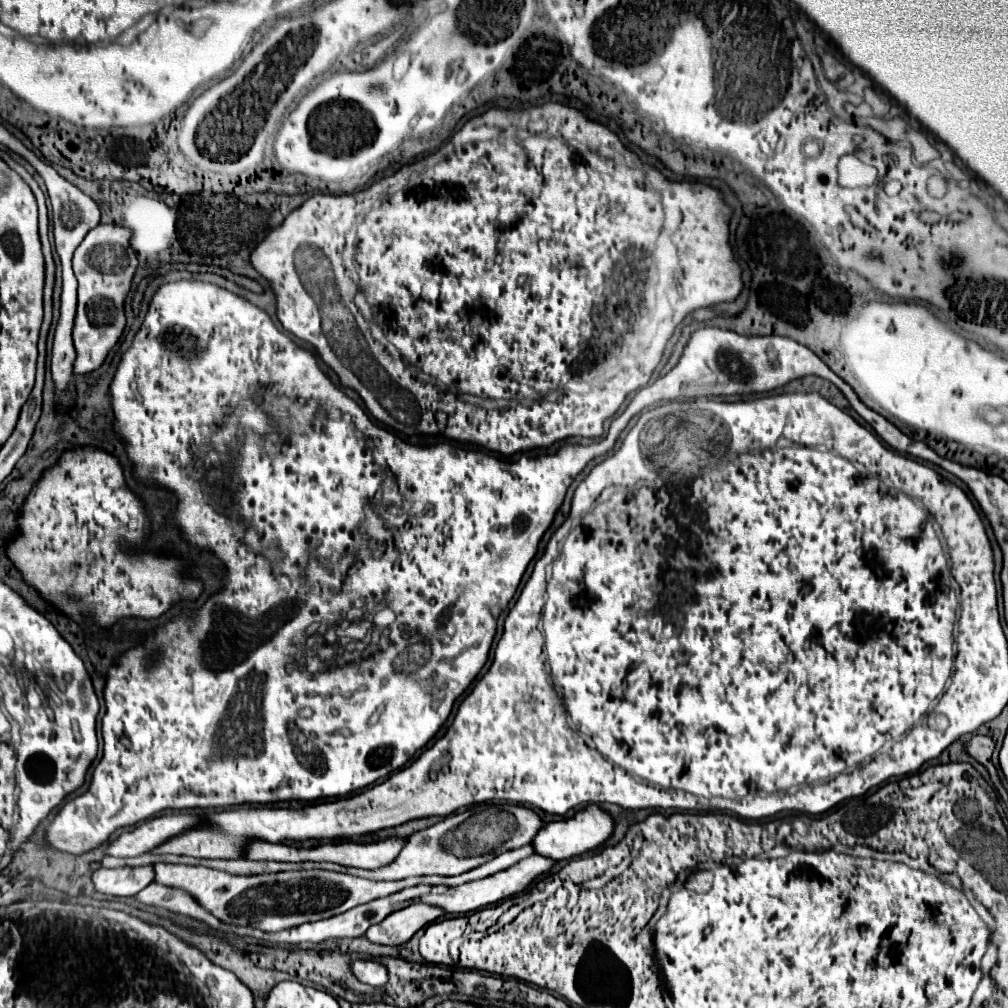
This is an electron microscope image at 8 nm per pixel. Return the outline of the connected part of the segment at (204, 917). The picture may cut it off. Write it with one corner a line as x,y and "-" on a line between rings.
152,882
142,892
136,894
136,900
142,904
148,904
148,906
158,906
158,908
172,910
176,914
186,914
186,916
198,918
220,932
224,932
224,928
228,928
228,924
216,920
216,916
212,916
210,912
204,912
204,908
200,908
200,904
196,904
196,900
192,900
192,896
188,896
188,892
184,892
180,888
168,888
164,884

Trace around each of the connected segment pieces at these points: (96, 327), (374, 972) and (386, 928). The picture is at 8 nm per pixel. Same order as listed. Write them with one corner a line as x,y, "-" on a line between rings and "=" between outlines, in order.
100,224
86,234
82,244
74,252
72,264
78,280
78,314
72,332
78,352
78,358
74,362
74,374
86,374
96,370
104,362
108,352
116,346
126,328
124,302
138,270
138,258
130,246
130,238
130,228
=
352,960
350,970
360,982
370,984
374,988
382,988
388,982
386,966
376,960
=
416,902
406,906
404,910
390,914
380,924
374,924
372,928
368,928
366,936
370,942
376,942
376,944
400,946
408,942
420,928
424,928
426,924
432,924
444,914
446,912
442,908

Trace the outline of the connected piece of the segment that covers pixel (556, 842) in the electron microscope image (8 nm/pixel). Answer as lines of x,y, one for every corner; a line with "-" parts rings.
590,804
586,806
584,810
578,810
572,818
568,820
558,820
558,822
550,822
546,824
538,834
536,838
532,840
534,844
534,850
546,858
552,858
552,860
570,860
574,856
580,856
588,850
594,850
598,848
600,844
604,844
610,836
614,834
614,818
598,808
596,804

